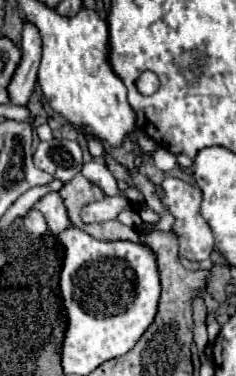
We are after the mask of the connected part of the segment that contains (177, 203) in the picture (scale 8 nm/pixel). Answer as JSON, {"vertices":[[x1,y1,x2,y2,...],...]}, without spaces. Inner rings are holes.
{"vertices":[[166,178,162,182,162,192,164,192,162,202,170,208,170,212,176,218,174,232,180,238,180,254,186,256,188,260,206,260,206,258,210,258,210,254,214,250,214,236,212,236,210,226,206,224,206,220,200,214,202,192,196,186,186,184,184,180,178,180,178,178]]}

